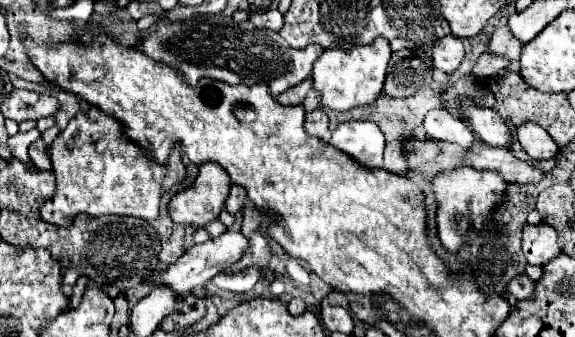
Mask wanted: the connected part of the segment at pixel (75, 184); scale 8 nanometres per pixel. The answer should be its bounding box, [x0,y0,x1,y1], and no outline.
[40,107,186,227]

